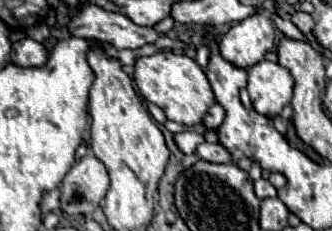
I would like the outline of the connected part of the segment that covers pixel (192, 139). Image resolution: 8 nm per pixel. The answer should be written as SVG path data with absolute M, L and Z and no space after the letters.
M180 131L180 133L174 133L174 141L184 155L192 155L196 153L196 147L204 143L204 135L196 131Z

